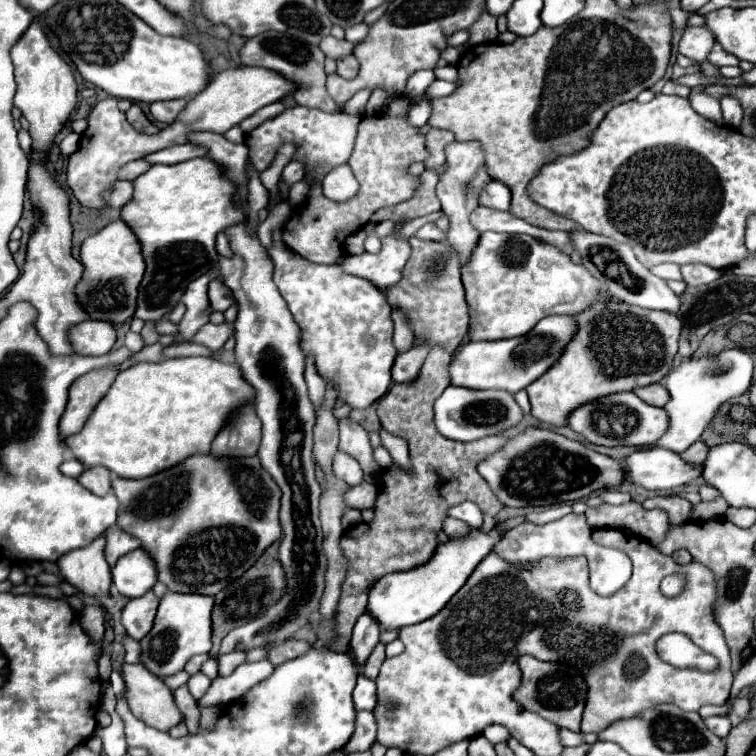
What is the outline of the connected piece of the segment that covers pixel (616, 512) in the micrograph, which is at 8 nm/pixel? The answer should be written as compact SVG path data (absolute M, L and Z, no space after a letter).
M629 502L623 506L603 504L599 508L589 508L585 516L593 528L603 526L631 528L635 534L639 534L653 546L661 544L663 538L667 536L667 530L671 528L665 510L645 510L639 502Z

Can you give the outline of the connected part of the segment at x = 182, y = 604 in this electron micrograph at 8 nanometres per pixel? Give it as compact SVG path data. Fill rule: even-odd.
M165 592L161 598L155 624L141 642L141 660L149 672L157 676L169 676L183 670L185 662L195 654L207 654L211 650L211 610L215 598L203 594L175 594Z

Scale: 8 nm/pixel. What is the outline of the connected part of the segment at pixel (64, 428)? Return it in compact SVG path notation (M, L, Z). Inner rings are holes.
M105 366L101 370L87 372L87 376L75 380L75 384L69 388L67 408L59 420L59 432L63 440L77 434L85 426L93 408L111 388L117 372L117 366Z

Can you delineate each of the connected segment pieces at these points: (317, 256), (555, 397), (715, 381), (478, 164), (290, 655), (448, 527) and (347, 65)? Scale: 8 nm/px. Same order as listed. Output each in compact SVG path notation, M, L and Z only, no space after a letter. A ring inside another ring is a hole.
M377 112L373 116L363 116L357 130L357 140L353 154L349 158L349 166L359 182L359 190L353 198L345 202L335 202L323 196L321 180L311 184L307 202L295 210L281 230L281 240L297 254L305 256L317 264L335 264L345 252L345 239L353 232L363 228L369 218L387 206L401 204L413 198L415 190L421 186L421 178L409 174L409 166L413 162L425 162L429 158L429 150L425 148L425 136L407 122L407 116L387 116Z
M615 300L595 304L575 318L579 322L575 340L565 348L563 356L527 388L531 414L551 426L565 426L569 414L587 402L661 382L673 366L683 326L681 320L669 312L643 310Z
M725 348L717 356L687 356L667 378L667 390L671 402L665 406L671 416L671 428L657 442L657 446L669 448L673 452L685 452L693 442L697 442L703 430L711 424L719 406L745 394L753 380L753 358L743 348Z
M475 140L473 142L451 142L451 144L447 144L445 156L447 156L447 170L439 178L437 196L441 200L443 212L449 216L449 222L451 222L451 228L447 232L447 242L457 252L461 266L465 266L469 262L477 242L479 242L479 232L471 226L469 214L479 206L479 194L485 190L485 186L493 178L487 174L483 148Z
M289 640L289 642L277 644L277 646L271 648L267 660L269 660L273 666L279 666L279 664L283 664L283 662L287 662L287 660L295 660L295 658L303 656L303 648L305 648L303 644L305 644L305 642L301 642L301 640Z
M447 518L447 520L443 520L443 532L447 534L447 536L461 536L461 534L467 534L471 528L465 524L465 522L461 522L461 520L455 520L455 518Z
M353 55L344 57L337 62L337 71L345 79L353 79L359 72L359 63Z

